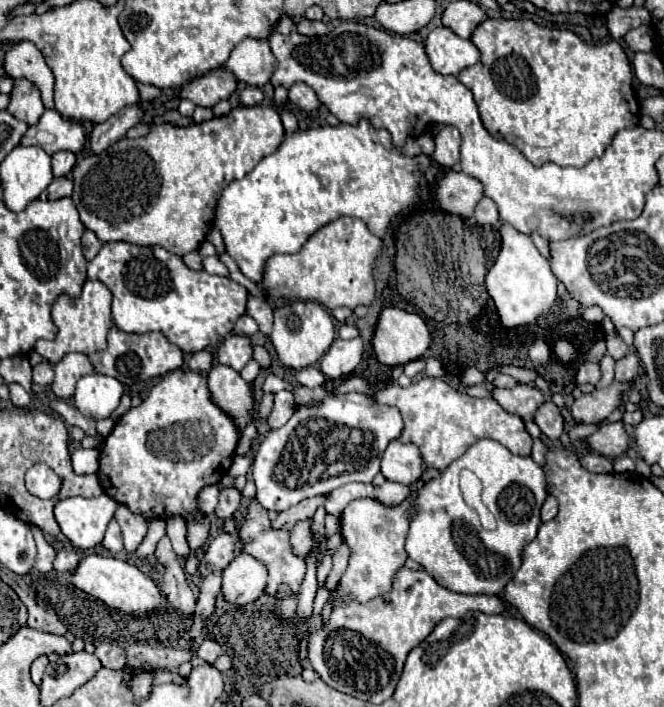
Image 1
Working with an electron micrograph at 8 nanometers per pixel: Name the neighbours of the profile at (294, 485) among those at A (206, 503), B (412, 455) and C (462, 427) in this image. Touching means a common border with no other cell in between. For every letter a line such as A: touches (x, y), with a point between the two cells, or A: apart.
A: apart
B: touches (383, 453)
C: touches (395, 407)

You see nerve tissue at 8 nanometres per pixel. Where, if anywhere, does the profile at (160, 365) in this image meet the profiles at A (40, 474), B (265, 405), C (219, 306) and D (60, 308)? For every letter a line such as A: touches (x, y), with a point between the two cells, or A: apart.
A: apart
B: apart
C: touches (153, 331)
D: touches (106, 342)

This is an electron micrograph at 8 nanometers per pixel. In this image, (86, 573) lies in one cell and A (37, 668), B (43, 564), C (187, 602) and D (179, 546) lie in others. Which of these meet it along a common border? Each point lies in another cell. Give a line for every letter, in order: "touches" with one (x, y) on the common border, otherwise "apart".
A: apart
B: apart
C: touches (162, 593)
D: apart

